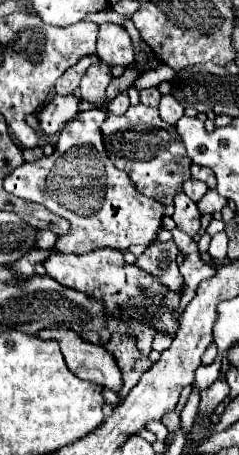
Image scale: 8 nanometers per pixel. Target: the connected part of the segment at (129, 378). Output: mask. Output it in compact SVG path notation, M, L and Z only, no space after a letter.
M112 333L110 341L104 345L108 351L112 351L112 355L116 357L120 369L122 369L122 377L124 377L124 389L118 393L120 401L128 395L128 389L132 389L132 385L136 385L136 381L140 379L140 375L152 365L152 361L144 355L140 355L140 351L136 349L136 339L122 335L122 333Z

